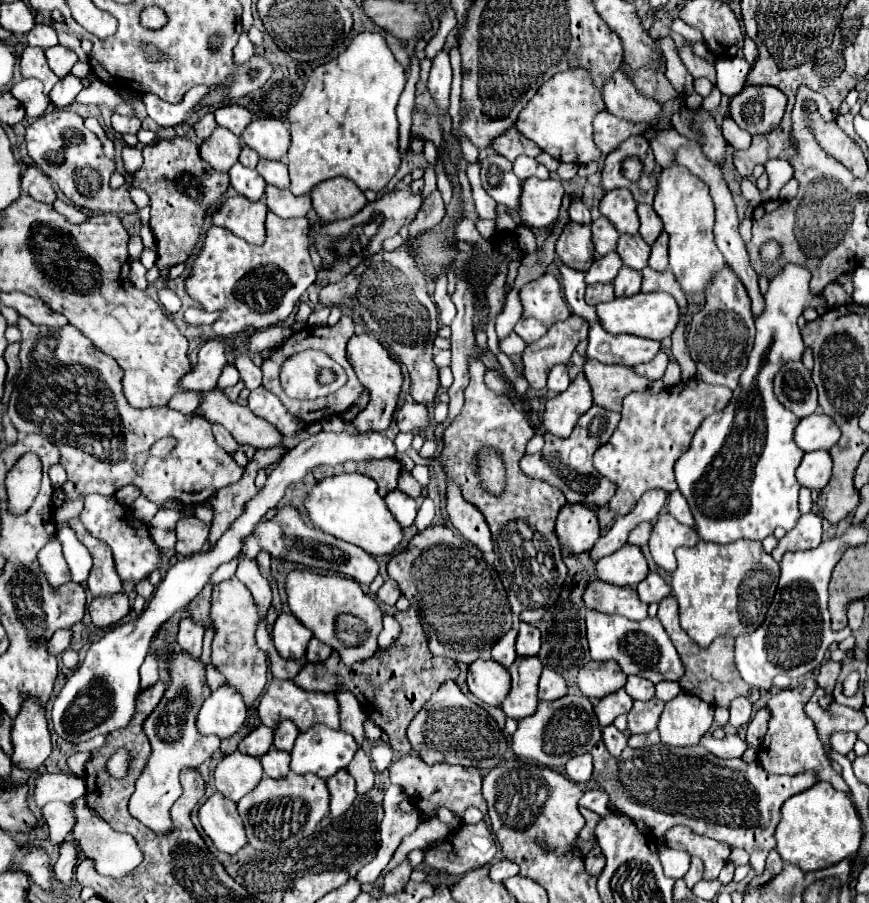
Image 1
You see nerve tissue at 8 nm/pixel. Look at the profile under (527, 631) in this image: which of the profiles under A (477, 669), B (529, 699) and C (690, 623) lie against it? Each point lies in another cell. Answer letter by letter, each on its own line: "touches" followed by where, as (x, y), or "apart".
A: apart
B: touches (527, 655)
C: apart

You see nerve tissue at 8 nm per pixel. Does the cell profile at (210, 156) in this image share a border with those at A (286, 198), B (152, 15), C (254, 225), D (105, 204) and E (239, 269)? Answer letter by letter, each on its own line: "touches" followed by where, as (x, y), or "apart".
A: apart
B: apart
C: apart
D: apart
E: apart

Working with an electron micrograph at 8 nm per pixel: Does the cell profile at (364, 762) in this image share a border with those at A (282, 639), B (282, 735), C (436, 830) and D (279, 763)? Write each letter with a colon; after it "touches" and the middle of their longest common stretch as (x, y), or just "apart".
A: apart
B: apart
C: apart
D: apart

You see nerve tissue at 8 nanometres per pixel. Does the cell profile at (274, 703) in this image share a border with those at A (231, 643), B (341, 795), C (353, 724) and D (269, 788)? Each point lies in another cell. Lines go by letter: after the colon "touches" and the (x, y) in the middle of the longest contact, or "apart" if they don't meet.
A: touches (264, 689)
B: apart
C: touches (339, 709)
D: apart

